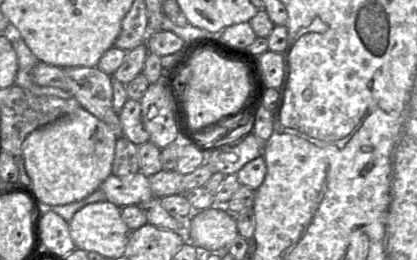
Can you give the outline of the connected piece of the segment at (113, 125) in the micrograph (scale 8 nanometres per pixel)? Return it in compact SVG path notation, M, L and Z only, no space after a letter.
M98 67L63 68L68 91L81 107L106 123L116 138L124 137L118 114L113 107L112 76Z

